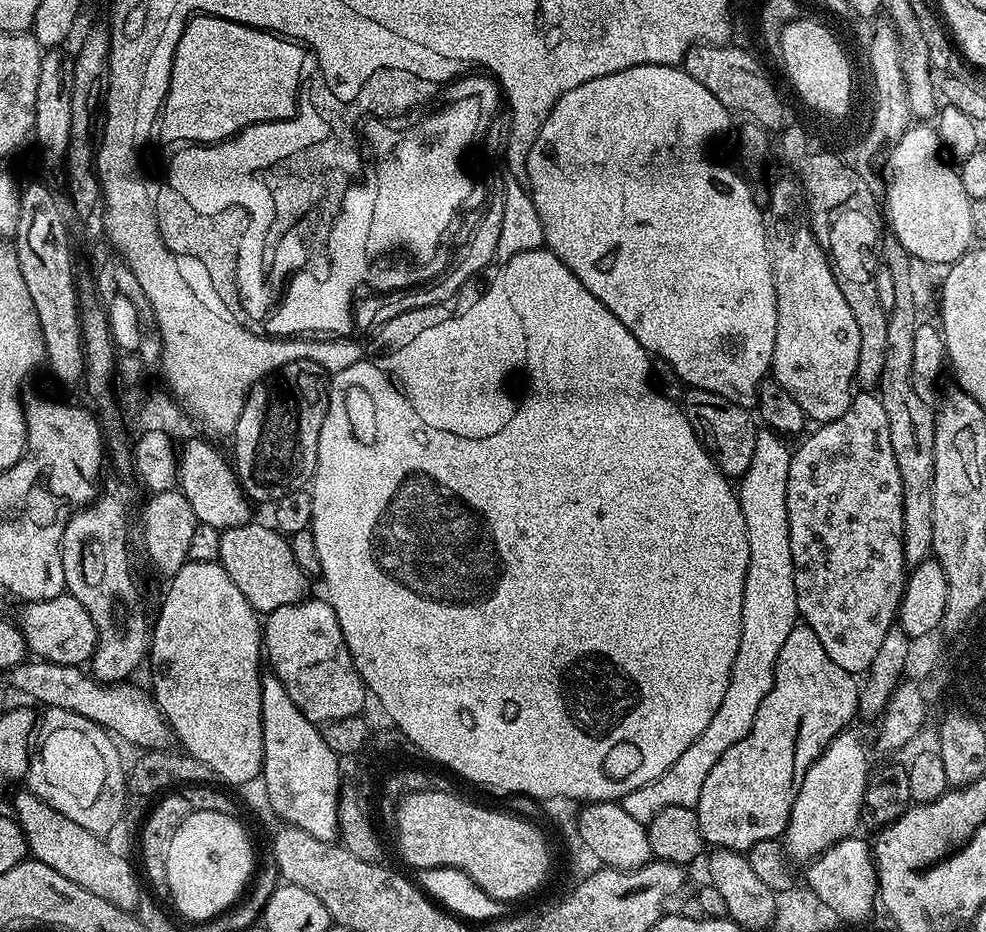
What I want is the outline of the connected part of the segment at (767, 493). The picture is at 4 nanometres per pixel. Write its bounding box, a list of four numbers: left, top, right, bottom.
[622,430,798,826]

